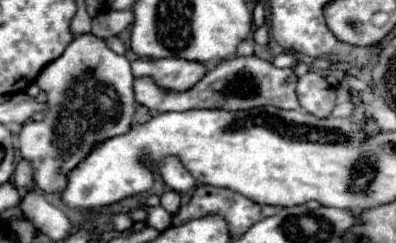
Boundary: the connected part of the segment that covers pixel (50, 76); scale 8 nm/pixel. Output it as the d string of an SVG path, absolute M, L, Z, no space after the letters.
M81 34L77 36L69 48L51 64L43 68L35 84L47 94L45 110L43 110L43 120L39 122L25 122L19 134L19 152L21 158L29 160L33 166L33 180L37 188L45 194L55 194L63 192L69 182L69 172L81 164L95 144L105 142L109 138L125 134L131 124L133 124L133 114L135 114L135 90L133 90L133 74L131 74L131 64L125 56L115 54L107 44L93 36L93 34Z

